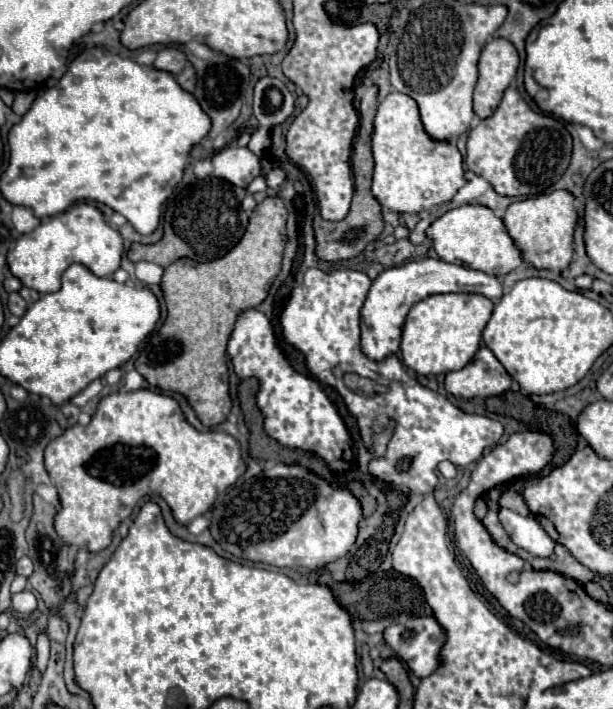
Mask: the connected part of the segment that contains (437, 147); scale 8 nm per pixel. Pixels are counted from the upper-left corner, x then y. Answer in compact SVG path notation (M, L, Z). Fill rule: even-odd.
M389 92L389 96L377 106L371 148L375 160L371 192L381 206L397 214L417 214L431 206L445 204L465 184L463 158L457 146L449 142L433 142L425 134L417 104L407 94Z

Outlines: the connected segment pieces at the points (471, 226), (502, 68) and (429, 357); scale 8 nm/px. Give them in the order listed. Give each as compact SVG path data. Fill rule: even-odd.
M465 204L445 212L427 228L425 234L433 242L433 248L443 262L481 270L491 276L505 276L521 264L519 250L505 232L501 218L497 218L491 208L481 204Z
M505 38L489 40L479 56L479 80L473 94L473 110L483 120L499 106L505 88L517 74L519 54Z
M435 294L417 302L401 330L401 358L417 375L439 375L461 370L481 344L481 330L489 322L493 304L477 294Z

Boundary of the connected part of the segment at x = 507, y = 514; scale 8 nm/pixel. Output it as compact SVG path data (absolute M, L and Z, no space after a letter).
M499 508L497 512L501 526L509 534L509 538L523 550L527 550L533 556L547 558L553 554L555 540L549 538L549 534L537 524L533 516L521 516L513 510Z

